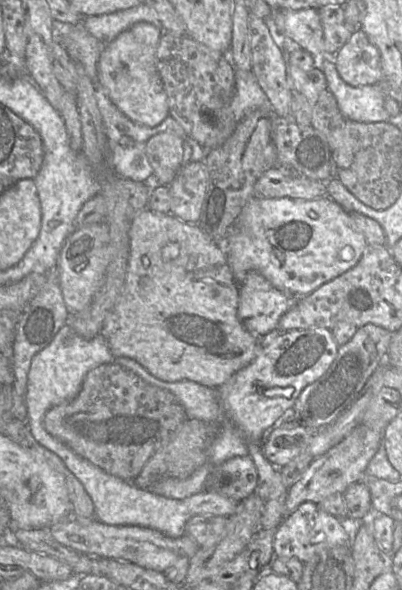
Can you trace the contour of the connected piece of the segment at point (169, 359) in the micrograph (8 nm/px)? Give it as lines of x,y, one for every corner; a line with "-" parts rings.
149,208
139,212
132,220
130,231
130,256
126,272
125,283
121,294
107,318
99,334
106,340
112,354
116,357
128,357
136,360
155,377
168,381
193,381
209,388
219,388
234,373
251,363
260,350
259,339
250,333
242,324
238,316
239,284
236,282
224,253
197,224
181,221
176,216
155,213

